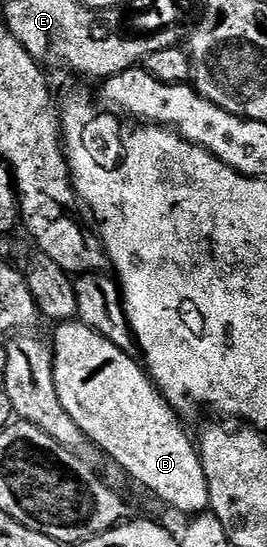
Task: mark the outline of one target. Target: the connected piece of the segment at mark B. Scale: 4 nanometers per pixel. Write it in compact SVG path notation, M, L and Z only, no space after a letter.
M79 319L65 320L55 325L56 333L50 339L50 351L52 353L52 370L54 372L54 386L58 390L58 398L62 402L62 406L66 410L66 414L70 414L70 418L74 418L74 422L78 422L78 426L85 434L88 435L89 441L93 445L96 444L121 468L124 472L129 472L142 487L148 492L153 492L158 499L164 504L169 504L172 508L177 508L180 512L190 512L189 514L203 513L208 508L208 483L206 482L206 474L204 473L204 462L198 451L197 445L190 437L184 433L180 426L180 419L174 410L169 407L167 401L160 394L159 388L152 382L152 377L142 367L141 361L135 355L118 350L118 346L114 346L114 342L106 342L106 338L102 338L102 334L98 334L94 330L90 330L90 326L81 324Z

